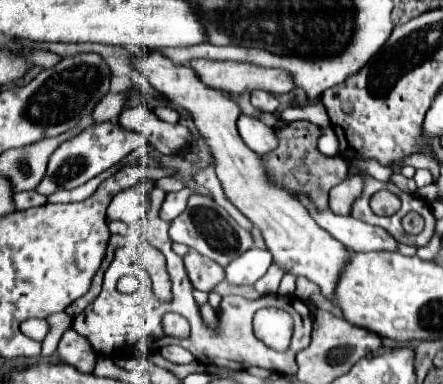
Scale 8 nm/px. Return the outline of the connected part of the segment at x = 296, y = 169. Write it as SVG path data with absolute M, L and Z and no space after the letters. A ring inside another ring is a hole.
M295 121L289 123L281 129L275 129L275 135L279 139L279 147L267 155L267 175L269 179L281 187L289 189L291 195L307 195L309 201L319 209L327 209L327 193L333 185L341 183L347 177L349 165L339 159L339 157L325 157L317 149L317 139L319 139L319 129L307 121ZM319 183L319 189L317 189Z

